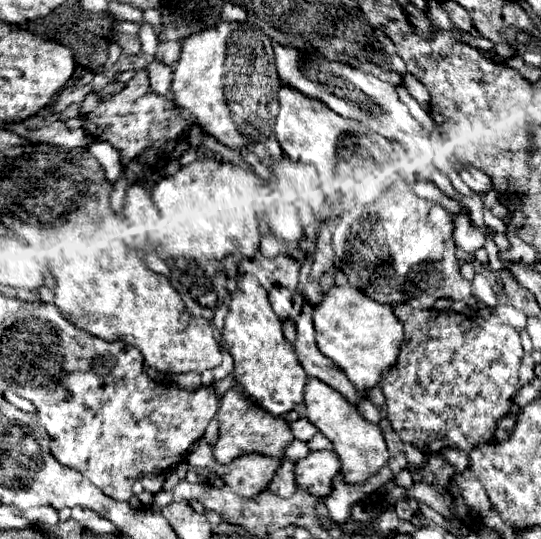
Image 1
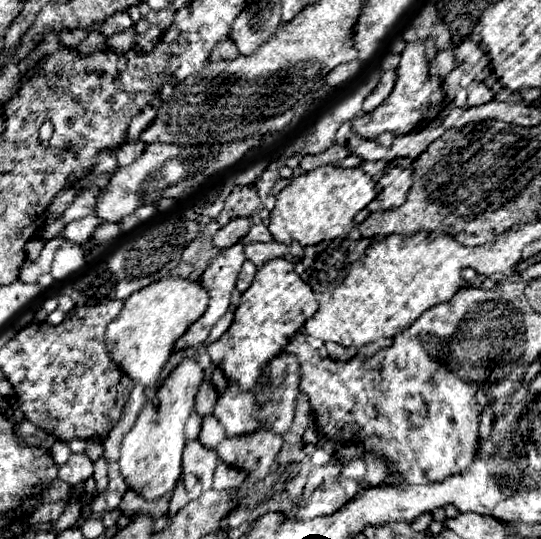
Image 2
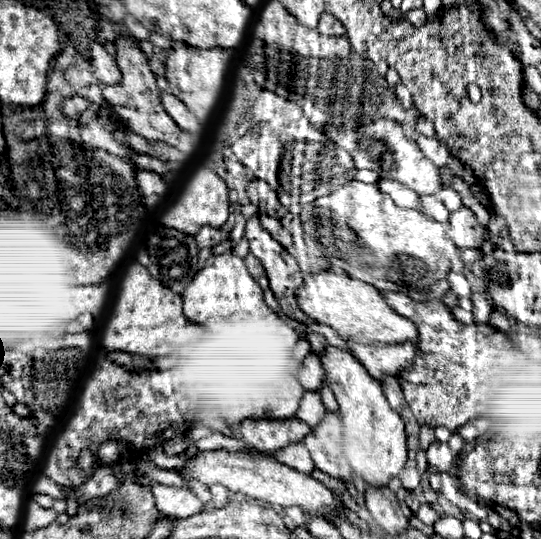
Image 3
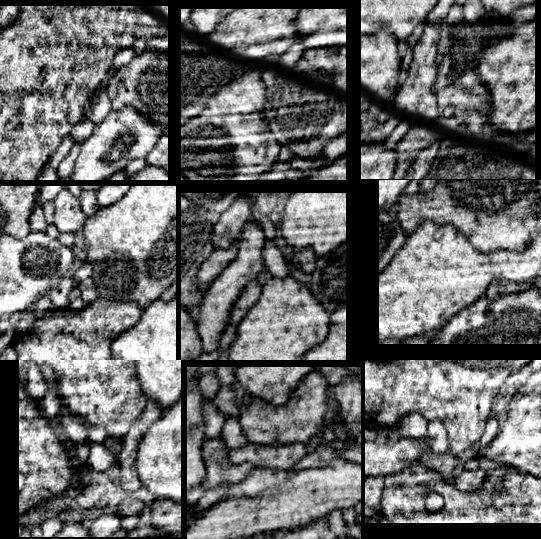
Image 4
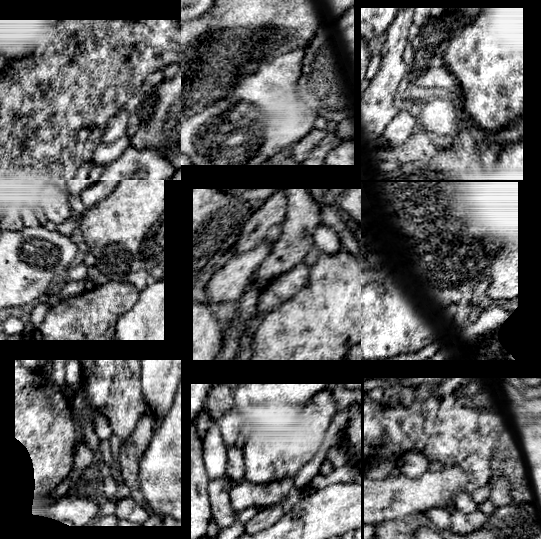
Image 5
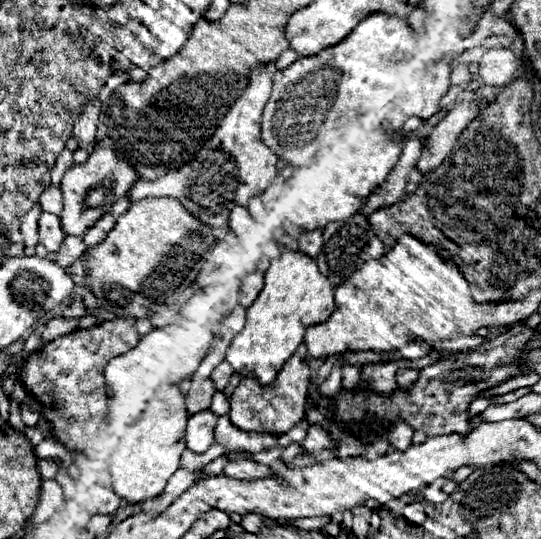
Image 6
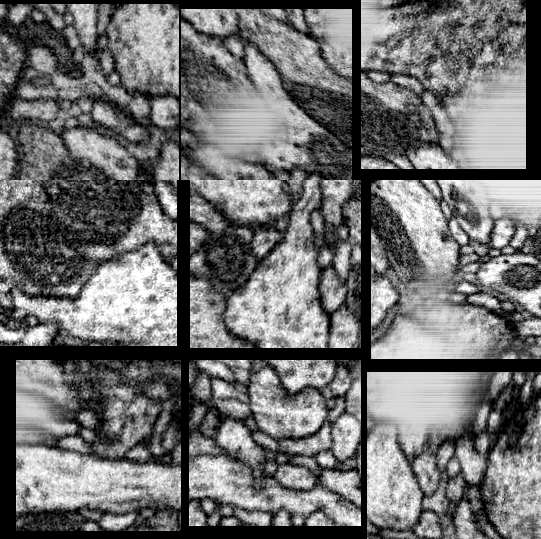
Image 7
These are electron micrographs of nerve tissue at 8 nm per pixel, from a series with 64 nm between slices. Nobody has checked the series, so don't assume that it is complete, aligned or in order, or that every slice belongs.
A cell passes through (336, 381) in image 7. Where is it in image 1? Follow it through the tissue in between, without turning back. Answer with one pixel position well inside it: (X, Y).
(302, 429)

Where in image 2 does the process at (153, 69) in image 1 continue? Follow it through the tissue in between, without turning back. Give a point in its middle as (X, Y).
(380, 92)

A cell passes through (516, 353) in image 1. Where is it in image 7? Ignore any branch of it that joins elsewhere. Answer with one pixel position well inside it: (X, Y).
(475, 338)

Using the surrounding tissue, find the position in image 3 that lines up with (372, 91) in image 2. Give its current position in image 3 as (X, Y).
(183, 108)

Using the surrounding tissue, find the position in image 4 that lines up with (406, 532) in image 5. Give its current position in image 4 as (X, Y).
(410, 489)

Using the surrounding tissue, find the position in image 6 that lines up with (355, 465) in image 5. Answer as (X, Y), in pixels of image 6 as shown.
(342, 440)

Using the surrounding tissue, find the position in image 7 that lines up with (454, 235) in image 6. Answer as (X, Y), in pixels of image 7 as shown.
(104, 234)

